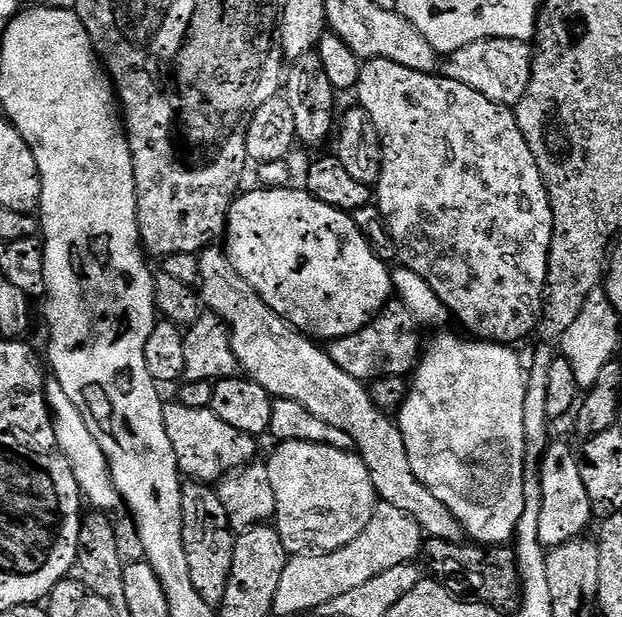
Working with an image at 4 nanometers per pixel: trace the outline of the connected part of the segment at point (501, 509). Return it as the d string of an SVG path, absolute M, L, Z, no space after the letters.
M440 335L432 344L427 344L422 358L416 364L414 374L410 379L408 397L406 405L402 405L398 416L398 426L402 437L406 441L406 453L410 457L410 469L450 513L459 519L464 527L465 534L480 545L488 543L504 543L513 538L516 533L516 526L524 512L524 418L522 417L522 405L526 405L526 389L528 380L526 378L525 364L520 364L520 359L515 355L511 346L502 343L489 343L487 341L477 341L472 337L460 335Z

